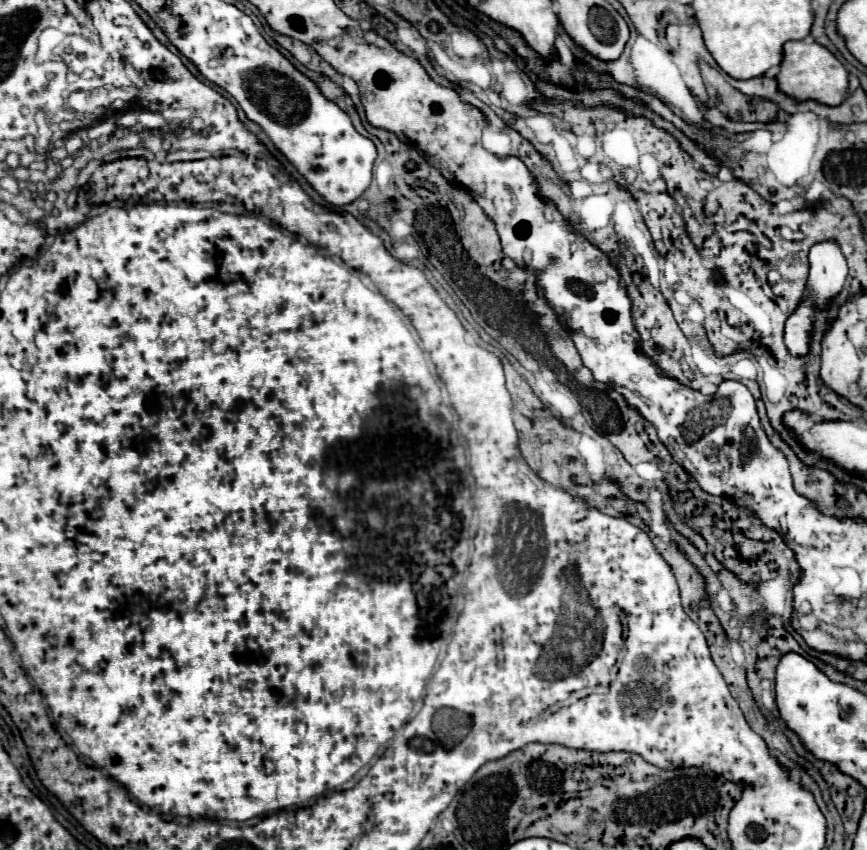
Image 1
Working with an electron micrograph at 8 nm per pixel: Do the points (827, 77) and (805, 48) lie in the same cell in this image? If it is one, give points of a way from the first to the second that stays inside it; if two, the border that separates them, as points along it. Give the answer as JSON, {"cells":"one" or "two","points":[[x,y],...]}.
{"cells":"one","points":[[812,63]]}

